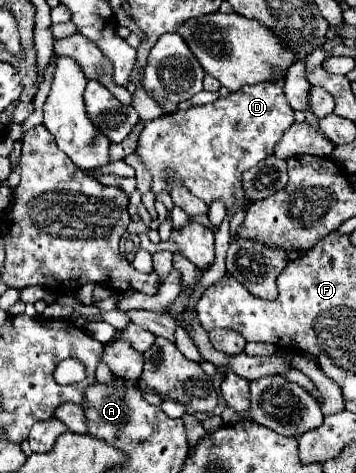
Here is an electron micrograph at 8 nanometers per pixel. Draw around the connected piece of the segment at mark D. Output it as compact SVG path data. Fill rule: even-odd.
M249 84L211 104L191 106L189 110L163 114L147 122L139 136L137 156L153 176L151 192L155 196L169 192L169 170L203 202L211 204L213 200L223 198L225 206L231 208L235 198L247 200L241 190L241 174L273 154L277 140L293 122L293 108L285 100L281 84Z

